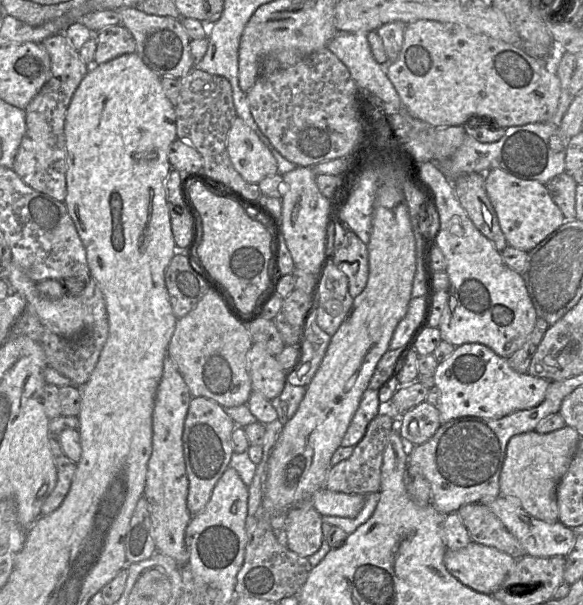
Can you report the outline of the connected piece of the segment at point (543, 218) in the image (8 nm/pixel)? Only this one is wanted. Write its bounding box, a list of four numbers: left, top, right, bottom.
[485,169,566,252]

